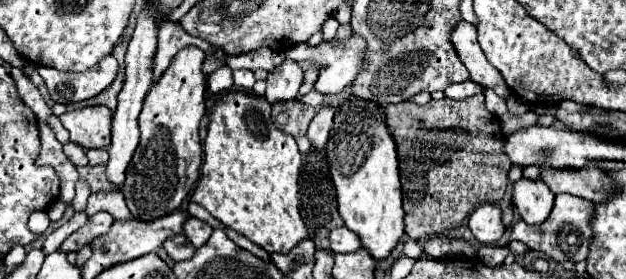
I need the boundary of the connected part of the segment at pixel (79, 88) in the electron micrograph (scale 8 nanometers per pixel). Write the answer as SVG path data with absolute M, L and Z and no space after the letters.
M113 54L103 58L103 62L93 66L91 70L85 70L83 74L37 66L37 72L43 76L51 98L59 104L81 102L97 96L115 80L117 70L119 70L119 62L115 60Z

